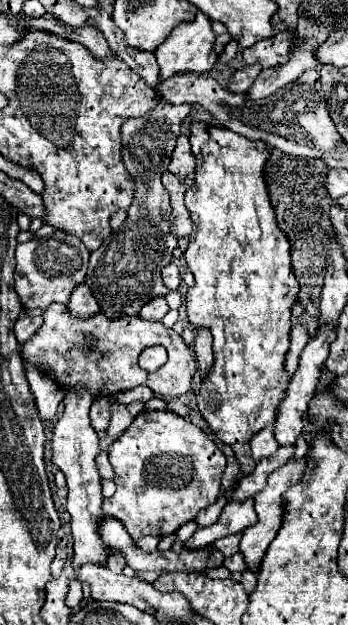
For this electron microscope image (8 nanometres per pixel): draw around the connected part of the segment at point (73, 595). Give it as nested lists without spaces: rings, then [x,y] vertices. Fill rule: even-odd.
[[[78,579],[70,581],[70,591],[68,591],[68,597],[66,597],[66,601],[68,601],[70,609],[78,607],[78,603],[82,601],[82,583],[80,583]]]

